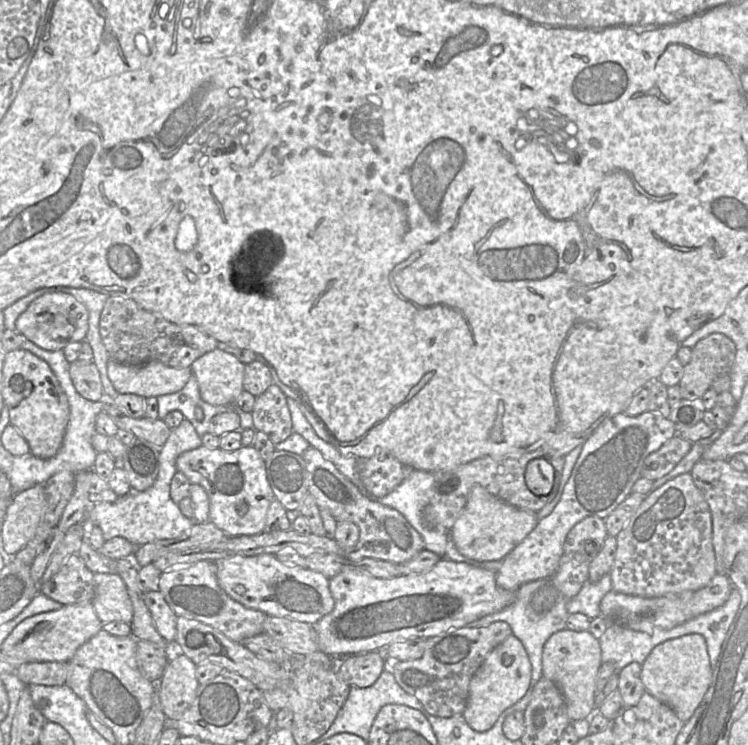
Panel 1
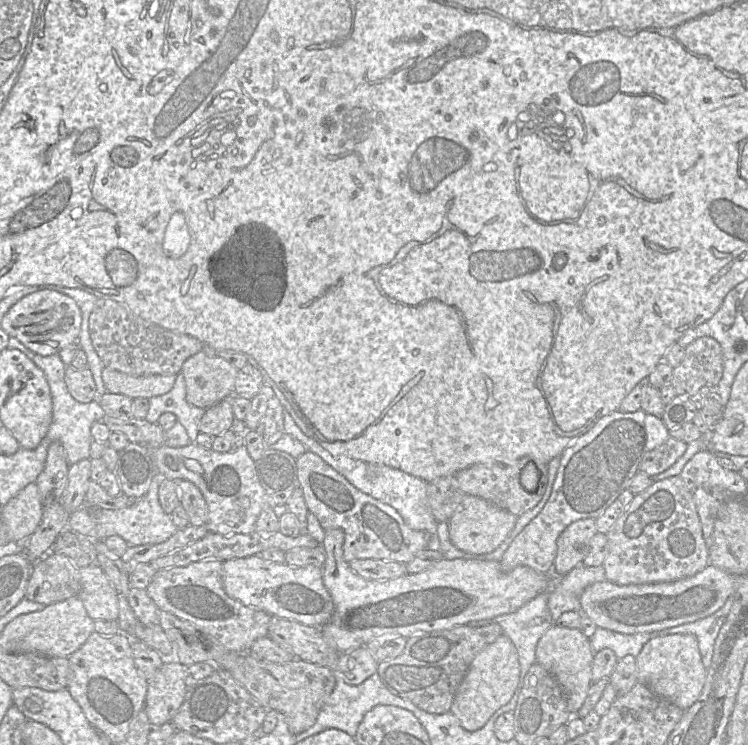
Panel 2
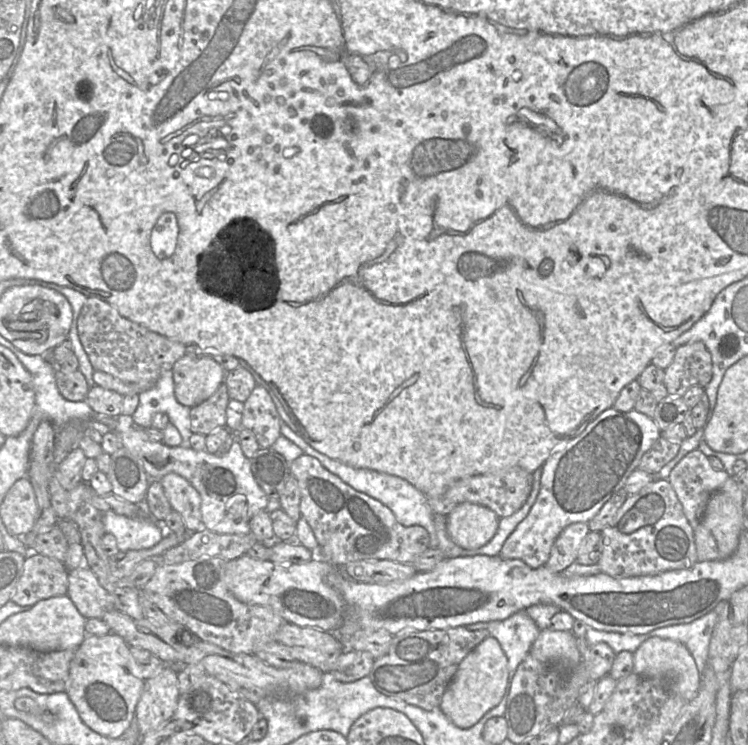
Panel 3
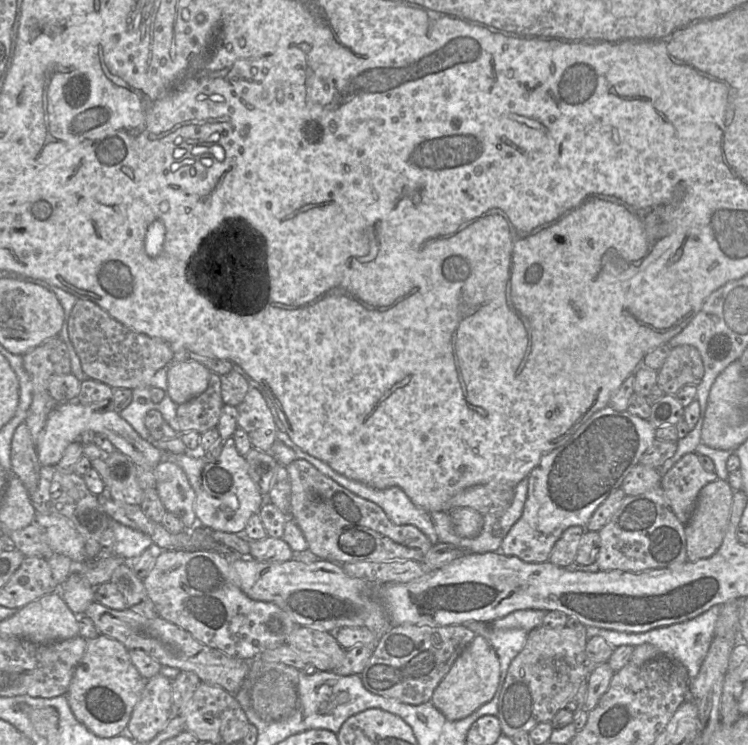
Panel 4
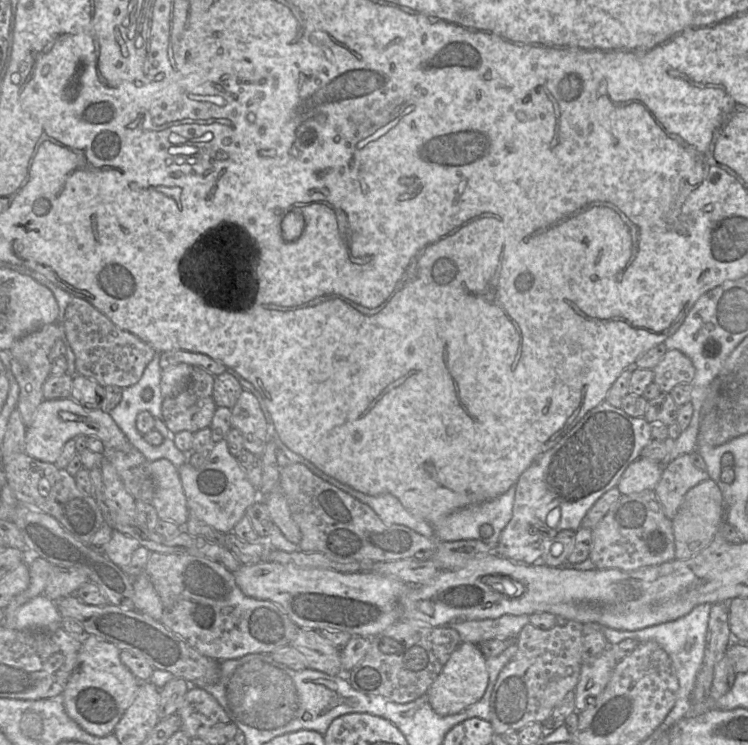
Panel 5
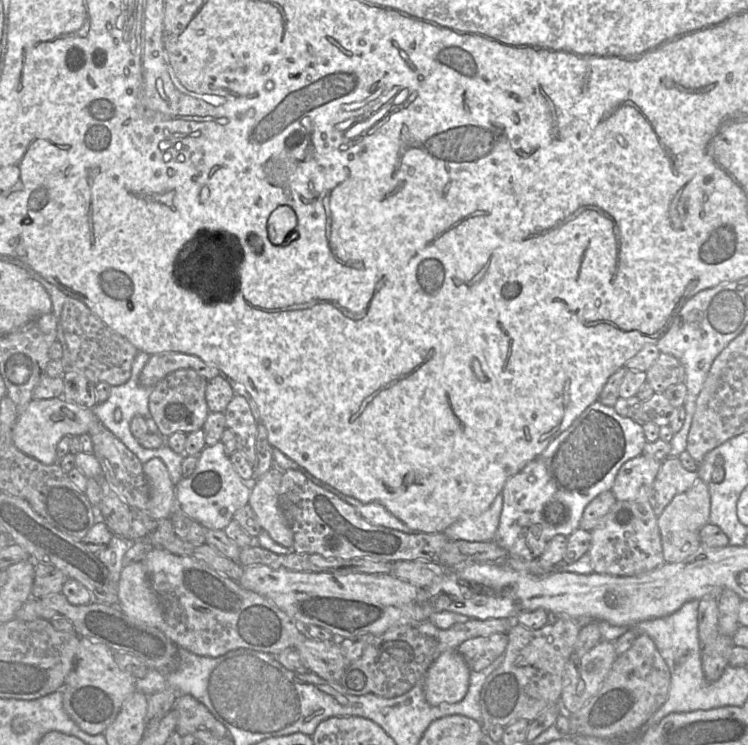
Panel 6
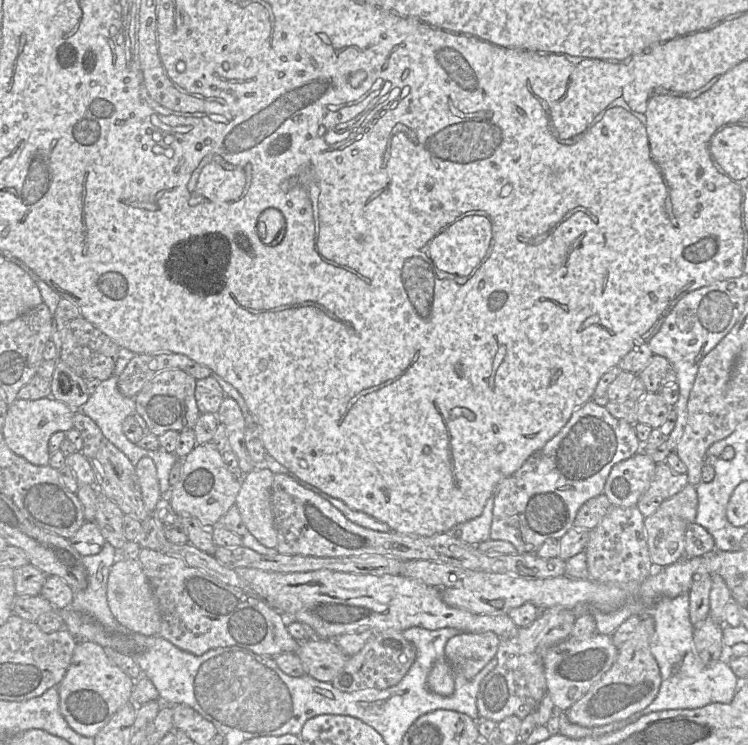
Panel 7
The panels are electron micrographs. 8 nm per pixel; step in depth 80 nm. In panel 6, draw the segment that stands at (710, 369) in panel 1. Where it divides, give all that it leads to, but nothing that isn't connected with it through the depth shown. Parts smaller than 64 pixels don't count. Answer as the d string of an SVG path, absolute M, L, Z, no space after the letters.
M660 353L654 364L646 371L646 382L655 393L663 393L670 386L685 382L683 365L672 355Z

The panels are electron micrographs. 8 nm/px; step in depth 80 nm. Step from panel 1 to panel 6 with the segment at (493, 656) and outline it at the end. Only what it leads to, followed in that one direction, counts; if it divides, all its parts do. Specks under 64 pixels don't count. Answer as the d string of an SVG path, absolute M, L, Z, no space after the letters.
M457 649L441 653L424 678L426 701L432 706L461 701L468 691L470 674Z

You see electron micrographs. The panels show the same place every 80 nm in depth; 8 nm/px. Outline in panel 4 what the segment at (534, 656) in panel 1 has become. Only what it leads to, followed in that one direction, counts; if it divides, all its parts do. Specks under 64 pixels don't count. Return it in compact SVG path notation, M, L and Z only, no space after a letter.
M469 622L466 626L476 635L484 637L495 650L501 671L501 684L511 661L521 652L527 641L524 629L497 629L484 622Z

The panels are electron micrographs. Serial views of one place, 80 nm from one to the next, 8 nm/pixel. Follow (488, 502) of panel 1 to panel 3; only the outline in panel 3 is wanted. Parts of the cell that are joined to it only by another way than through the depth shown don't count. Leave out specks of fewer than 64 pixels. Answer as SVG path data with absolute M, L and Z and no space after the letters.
M464 502L447 516L448 534L462 548L480 548L496 534L499 519L493 510L485 506Z

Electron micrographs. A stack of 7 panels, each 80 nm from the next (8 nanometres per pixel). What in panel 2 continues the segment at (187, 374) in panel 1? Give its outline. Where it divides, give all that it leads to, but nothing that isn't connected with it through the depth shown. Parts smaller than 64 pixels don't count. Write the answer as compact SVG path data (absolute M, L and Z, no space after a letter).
M105 368L102 379L108 392L124 394L130 398L151 398L169 392L177 375L131 376L123 372Z

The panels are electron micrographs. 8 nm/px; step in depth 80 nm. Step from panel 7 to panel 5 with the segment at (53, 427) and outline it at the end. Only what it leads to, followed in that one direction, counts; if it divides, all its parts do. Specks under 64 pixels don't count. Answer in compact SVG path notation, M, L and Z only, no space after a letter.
M72 398L42 401L34 412L32 422L26 429L24 453L46 463L55 463L66 442L80 435L99 438L105 447L130 453L137 450L108 412L89 408Z

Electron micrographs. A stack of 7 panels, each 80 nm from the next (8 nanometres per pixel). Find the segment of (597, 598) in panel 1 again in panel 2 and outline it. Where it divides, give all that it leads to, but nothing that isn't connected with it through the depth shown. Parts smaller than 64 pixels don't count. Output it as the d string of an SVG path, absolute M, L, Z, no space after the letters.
M577 565L559 579L548 597L548 608L556 622L567 611L581 612L580 597L591 584L606 579L605 569L601 566L586 567Z

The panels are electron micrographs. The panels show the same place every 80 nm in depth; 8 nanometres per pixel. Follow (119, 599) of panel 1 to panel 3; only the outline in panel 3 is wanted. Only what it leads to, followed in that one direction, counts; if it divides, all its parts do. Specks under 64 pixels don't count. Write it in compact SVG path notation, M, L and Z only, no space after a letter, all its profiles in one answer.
M86 566L69 571L67 596L86 619L99 618L113 608L113 596Z

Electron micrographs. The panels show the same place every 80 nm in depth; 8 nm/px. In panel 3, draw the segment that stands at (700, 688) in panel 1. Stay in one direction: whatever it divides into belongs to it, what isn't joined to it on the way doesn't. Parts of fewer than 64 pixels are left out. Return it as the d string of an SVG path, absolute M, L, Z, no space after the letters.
M653 637L642 643L633 653L633 672L637 675L665 680L669 687L686 702L690 702L701 686L702 674L687 647L677 641Z

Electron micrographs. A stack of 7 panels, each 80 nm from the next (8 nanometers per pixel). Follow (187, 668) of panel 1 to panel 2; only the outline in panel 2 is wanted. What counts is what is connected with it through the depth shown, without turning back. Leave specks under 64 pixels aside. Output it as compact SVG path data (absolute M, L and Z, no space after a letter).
M173 661L164 662L156 674L148 680L143 711L154 728L172 722L183 704L188 689L185 676L186 666Z

